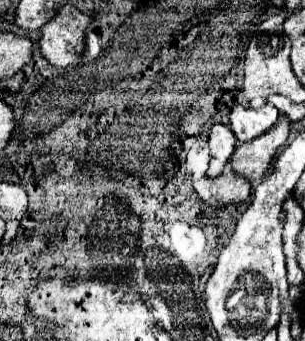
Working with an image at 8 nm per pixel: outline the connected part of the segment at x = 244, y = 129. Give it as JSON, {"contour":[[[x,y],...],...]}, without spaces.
{"contour":[[[268,102],[262,108],[246,108],[234,104],[230,112],[230,128],[236,134],[238,142],[248,142],[264,134],[264,130],[272,128],[276,120],[278,120],[278,110]]]}

